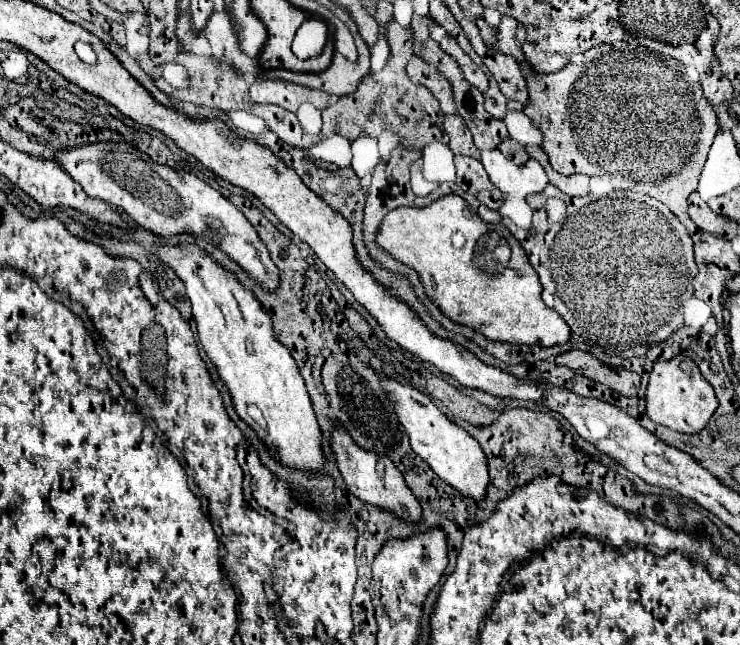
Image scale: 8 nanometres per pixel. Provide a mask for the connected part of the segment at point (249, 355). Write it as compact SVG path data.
M195 243L155 245L155 253L159 261L173 269L175 275L183 281L193 307L193 317L197 321L199 341L207 351L209 359L217 365L221 379L229 387L239 417L255 429L259 439L263 439L269 449L281 455L283 463L297 469L323 469L325 459L321 453L321 431L315 421L307 389L289 349L283 347L277 337L273 337L275 333L271 329L271 315L259 305L257 297L237 279L237 275L231 269L219 265L215 259L211 259L209 253L205 253Z

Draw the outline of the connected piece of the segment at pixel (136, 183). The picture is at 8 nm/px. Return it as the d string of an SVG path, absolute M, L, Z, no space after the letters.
M95 141L71 149L59 149L55 151L55 159L89 197L103 199L125 209L139 225L147 227L155 235L171 237L185 231L205 235L265 289L275 291L279 287L277 267L269 259L269 251L255 233L253 225L231 201L197 175L169 165L159 165L133 145L113 141Z

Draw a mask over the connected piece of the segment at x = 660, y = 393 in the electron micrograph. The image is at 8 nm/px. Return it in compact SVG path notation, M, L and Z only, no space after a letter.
M677 355L669 361L655 361L647 385L647 415L651 421L693 435L707 427L711 415L719 407L717 403L715 389L711 389L711 383L699 373L699 367L691 357Z

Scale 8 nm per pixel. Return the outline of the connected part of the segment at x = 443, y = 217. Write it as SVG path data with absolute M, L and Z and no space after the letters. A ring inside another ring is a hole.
M459 195L439 197L437 201L421 209L415 207L393 209L381 223L377 243L385 251L389 251L395 259L403 261L405 265L413 267L419 273L427 295L455 323L471 325L473 329L481 331L487 339L493 341L509 341L541 347L553 347L571 341L569 325L563 321L563 317L559 317L555 309L543 303L539 275L533 269L519 241L511 235L511 231L503 223L483 223L483 219L477 217L477 213ZM499 247L511 249L511 253L503 261L499 257Z

